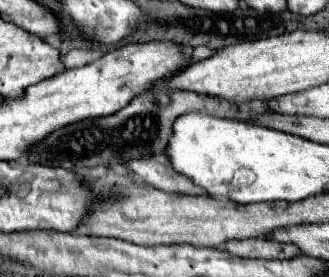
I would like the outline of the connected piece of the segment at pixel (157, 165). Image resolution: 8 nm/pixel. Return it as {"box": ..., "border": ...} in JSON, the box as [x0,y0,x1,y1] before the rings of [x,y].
{"box":[125,155,205,195],"border":[[[151,155],[145,159],[131,159],[125,163],[129,171],[139,175],[143,183],[163,189],[163,191],[177,191],[183,195],[205,195],[201,187],[195,187],[187,177],[181,177],[171,171],[171,165],[165,155]]]}

